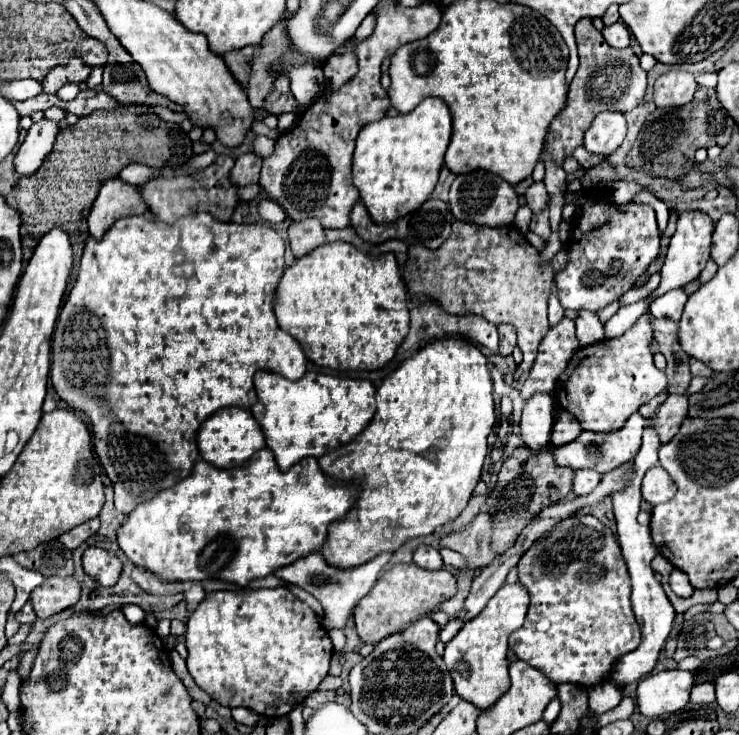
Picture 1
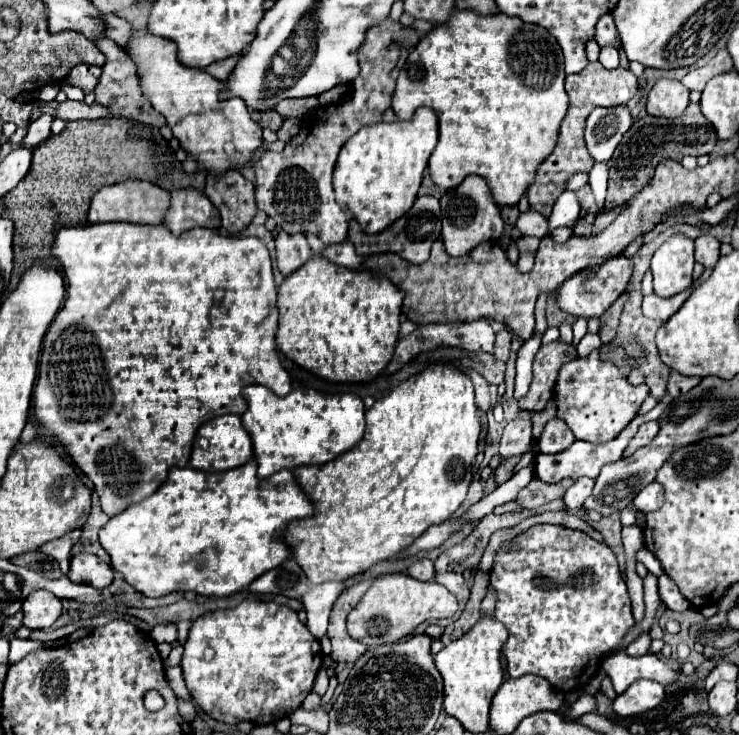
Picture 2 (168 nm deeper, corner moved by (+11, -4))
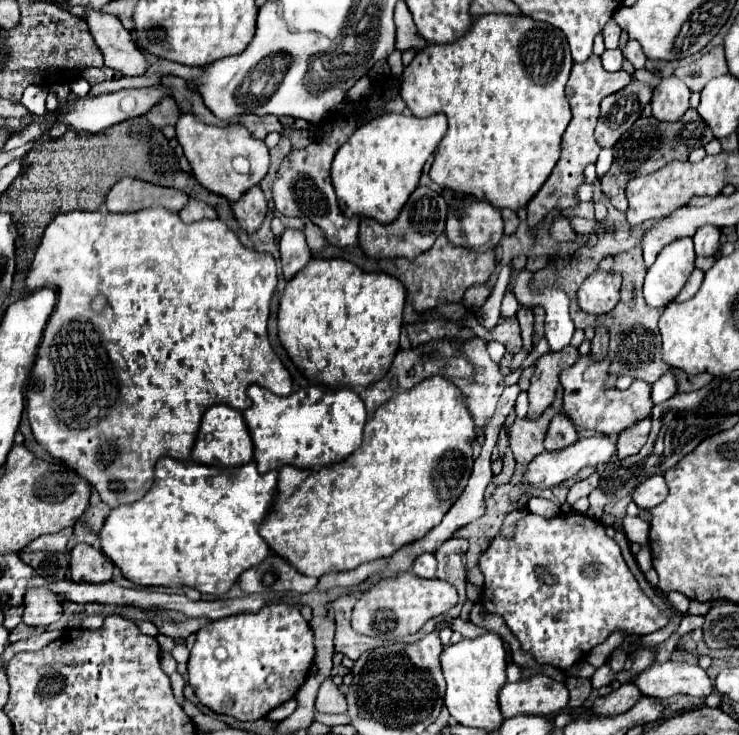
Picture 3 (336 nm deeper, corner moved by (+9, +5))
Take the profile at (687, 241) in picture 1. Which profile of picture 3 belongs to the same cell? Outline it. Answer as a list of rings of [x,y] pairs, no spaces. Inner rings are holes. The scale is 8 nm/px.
[[[679,238],[663,246],[657,254],[655,264],[647,270],[645,276],[645,302],[649,306],[667,306],[673,296],[681,292],[689,274],[693,272],[695,252],[691,238]]]

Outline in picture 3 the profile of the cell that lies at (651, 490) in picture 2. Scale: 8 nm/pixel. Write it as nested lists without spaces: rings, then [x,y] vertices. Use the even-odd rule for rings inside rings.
[[[657,474],[635,488],[633,502],[639,508],[655,508],[657,504],[661,504],[665,500],[665,496],[667,496],[667,484],[665,484],[663,476]]]

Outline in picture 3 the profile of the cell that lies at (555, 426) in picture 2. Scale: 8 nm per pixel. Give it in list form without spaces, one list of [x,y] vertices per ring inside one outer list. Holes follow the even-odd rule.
[[[555,414],[547,436],[545,436],[545,450],[561,450],[567,448],[569,444],[573,444],[577,440],[577,430],[573,426],[573,422],[565,416],[565,414]]]

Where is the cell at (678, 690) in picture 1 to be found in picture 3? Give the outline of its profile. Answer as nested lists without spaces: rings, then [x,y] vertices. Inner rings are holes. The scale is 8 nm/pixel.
[[[627,682],[627,684],[621,684],[617,690],[613,690],[609,696],[599,698],[593,704],[593,710],[597,716],[617,716],[633,708],[641,698],[643,694],[639,692],[639,688],[635,688],[633,682]]]

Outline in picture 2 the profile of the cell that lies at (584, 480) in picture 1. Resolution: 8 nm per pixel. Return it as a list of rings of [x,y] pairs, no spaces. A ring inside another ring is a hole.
[[[589,477],[577,479],[577,481],[567,489],[567,493],[565,493],[565,497],[563,497],[567,509],[579,509],[579,507],[583,507],[583,501],[591,495],[593,485],[595,485],[595,481],[589,479]]]

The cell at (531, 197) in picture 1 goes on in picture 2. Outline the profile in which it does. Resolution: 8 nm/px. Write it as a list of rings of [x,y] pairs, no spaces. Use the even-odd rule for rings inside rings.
[[[529,209],[527,213],[521,213],[515,227],[521,231],[521,235],[533,235],[533,237],[539,237],[539,239],[549,235],[547,219],[533,209]]]

